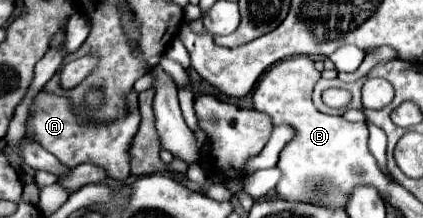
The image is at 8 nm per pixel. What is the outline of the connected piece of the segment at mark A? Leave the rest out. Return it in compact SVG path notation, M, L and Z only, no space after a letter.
M39 90L39 94L33 98L33 104L29 108L29 118L25 122L27 128L25 136L39 142L47 152L55 154L59 162L63 162L67 168L75 168L79 164L93 164L93 166L101 166L107 178L125 182L131 176L129 148L137 134L139 120L141 116L137 108L135 90L127 94L127 114L123 114L123 118L115 118L115 122L81 122L73 106L63 96L47 94L45 90Z

